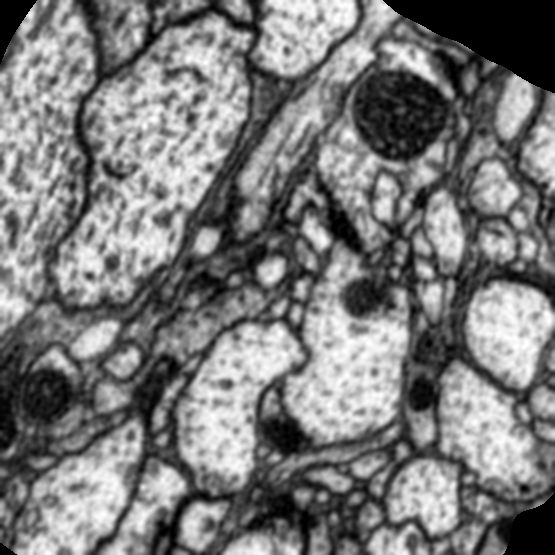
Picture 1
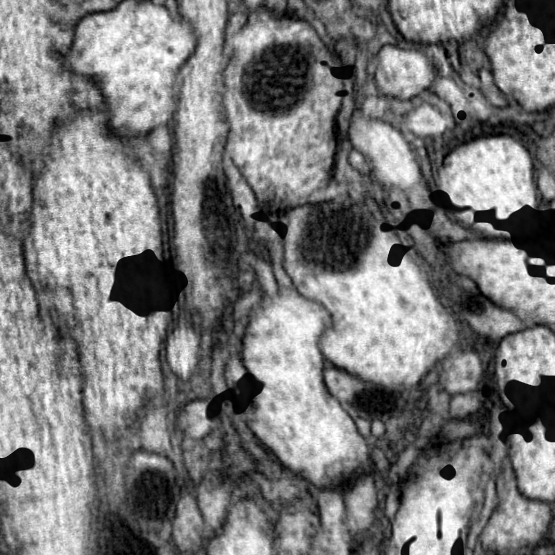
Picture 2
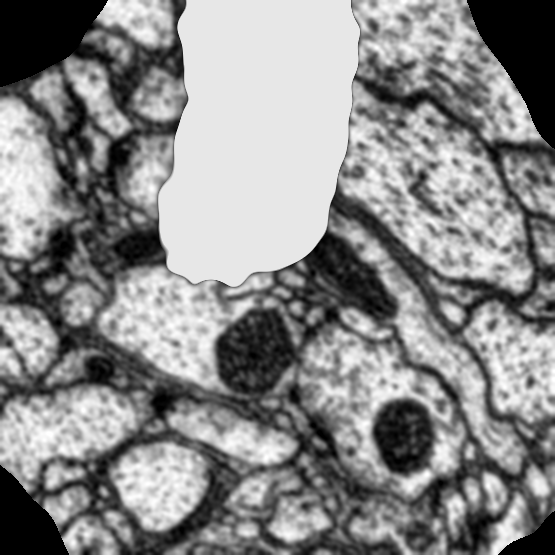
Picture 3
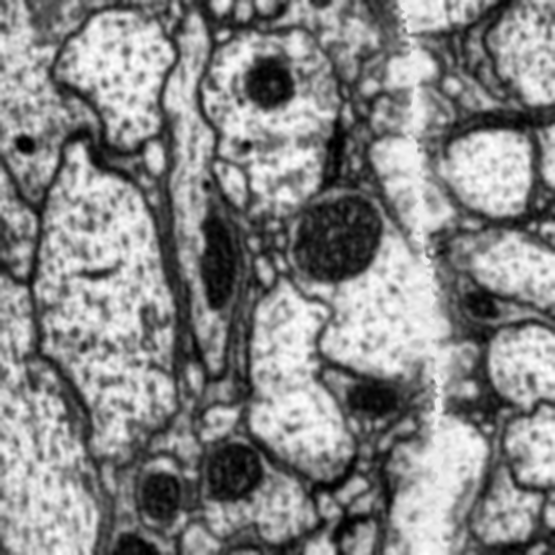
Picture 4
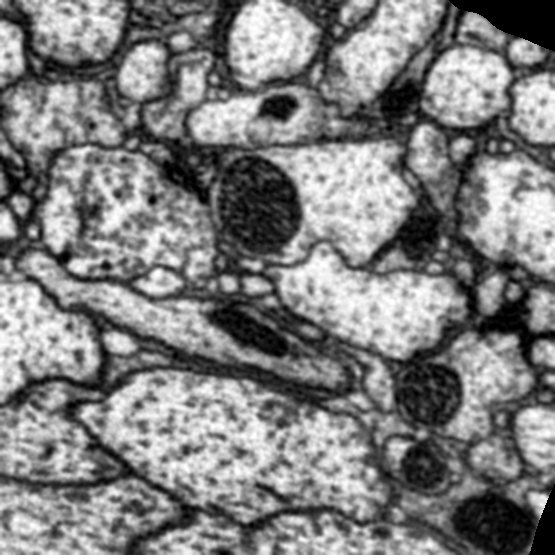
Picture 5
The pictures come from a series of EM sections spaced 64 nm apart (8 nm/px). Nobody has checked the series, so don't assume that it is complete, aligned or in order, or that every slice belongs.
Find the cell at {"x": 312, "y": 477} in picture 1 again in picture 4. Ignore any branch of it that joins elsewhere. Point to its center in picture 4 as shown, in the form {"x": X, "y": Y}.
{"x": 466, "y": 390}

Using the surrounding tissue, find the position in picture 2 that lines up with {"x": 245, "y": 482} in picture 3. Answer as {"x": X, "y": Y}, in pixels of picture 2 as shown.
{"x": 421, "y": 132}

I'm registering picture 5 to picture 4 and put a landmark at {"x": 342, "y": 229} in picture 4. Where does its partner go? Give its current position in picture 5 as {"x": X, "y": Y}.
{"x": 253, "y": 197}

